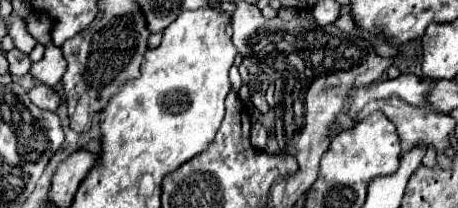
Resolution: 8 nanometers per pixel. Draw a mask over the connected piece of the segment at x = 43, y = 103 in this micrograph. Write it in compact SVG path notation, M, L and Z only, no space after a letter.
M35 85L33 89L29 89L29 99L39 109L57 111L57 107L59 107L59 95L57 95L57 91L51 89L51 87L45 87L45 85Z

